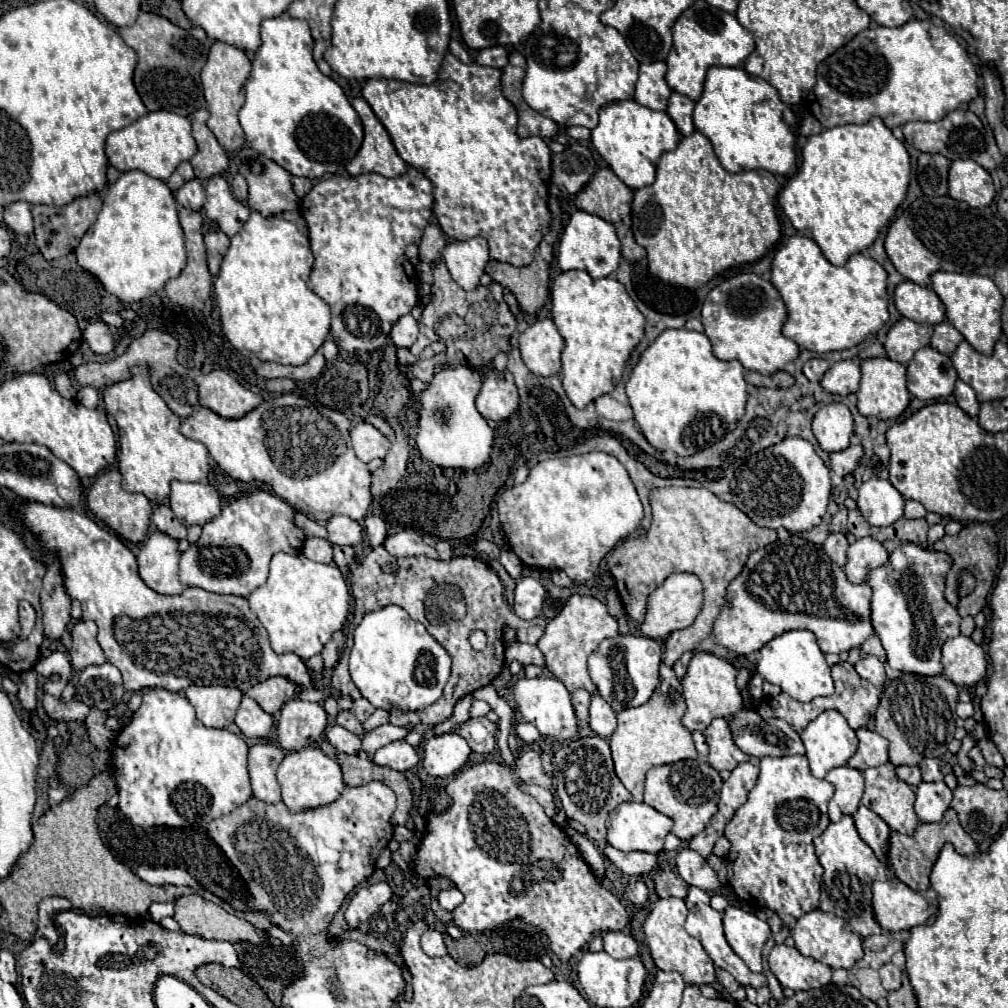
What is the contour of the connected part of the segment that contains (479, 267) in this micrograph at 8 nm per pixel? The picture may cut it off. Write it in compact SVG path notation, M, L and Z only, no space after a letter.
M473 237L469 241L447 243L441 257L447 263L451 277L463 289L475 289L479 285L479 277L483 275L485 263L489 261L487 241L483 237Z

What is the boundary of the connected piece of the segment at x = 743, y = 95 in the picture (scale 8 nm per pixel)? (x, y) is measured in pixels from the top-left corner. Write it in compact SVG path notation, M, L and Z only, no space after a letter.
M711 67L705 77L705 87L701 99L695 103L693 123L697 131L701 131L713 145L715 155L719 157L723 169L729 173L741 173L747 169L765 169L775 175L791 175L795 173L795 131L797 117L789 105L779 99L779 93L765 79L749 75L741 67Z

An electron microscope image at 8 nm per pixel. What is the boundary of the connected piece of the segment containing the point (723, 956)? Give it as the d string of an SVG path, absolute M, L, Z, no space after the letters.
M689 887L689 893L687 893L687 897L685 897L685 903L687 903L687 909L689 909L685 929L687 929L689 935L693 935L693 937L697 937L697 939L701 941L701 945L703 945L705 951L707 951L707 955L713 959L715 967L729 971L729 973L739 981L739 985L743 985L743 987L755 987L755 989L767 987L767 977L765 977L763 973L753 973L753 971L749 971L749 967L747 967L747 965L733 953L733 949L729 947L729 943L727 943L727 939L725 939L725 935L723 935L721 913L717 913L715 909L711 909L711 905L709 905L709 895L707 895L705 891L697 889L697 887Z

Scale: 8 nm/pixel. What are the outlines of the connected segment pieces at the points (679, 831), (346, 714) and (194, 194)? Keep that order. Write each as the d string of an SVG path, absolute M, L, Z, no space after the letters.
M701 759L657 765L651 767L647 773L643 801L653 809L657 809L659 813L671 817L673 819L671 833L677 835L681 841L689 841L709 825L713 813L717 811L717 797L721 791L721 783L723 781L719 773Z
M341 711L339 715L337 715L337 725L341 725L341 727L345 727L347 731L351 731L351 733L355 733L355 735L359 735L359 737L363 737L365 735L365 731L363 731L363 725L357 721L357 717L351 713L351 711Z
M191 179L187 181L179 191L177 191L177 201L179 205L187 207L187 209L197 209L201 211L203 203L205 203L205 191L201 187L201 181Z

